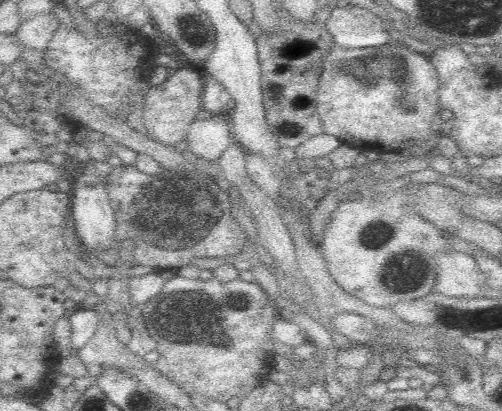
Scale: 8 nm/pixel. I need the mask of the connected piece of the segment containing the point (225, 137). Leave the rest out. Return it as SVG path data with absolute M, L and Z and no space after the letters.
M212 118L212 120L196 119L187 128L185 140L190 150L187 152L198 161L216 161L222 156L224 148L230 142L231 128L228 122L222 118Z

